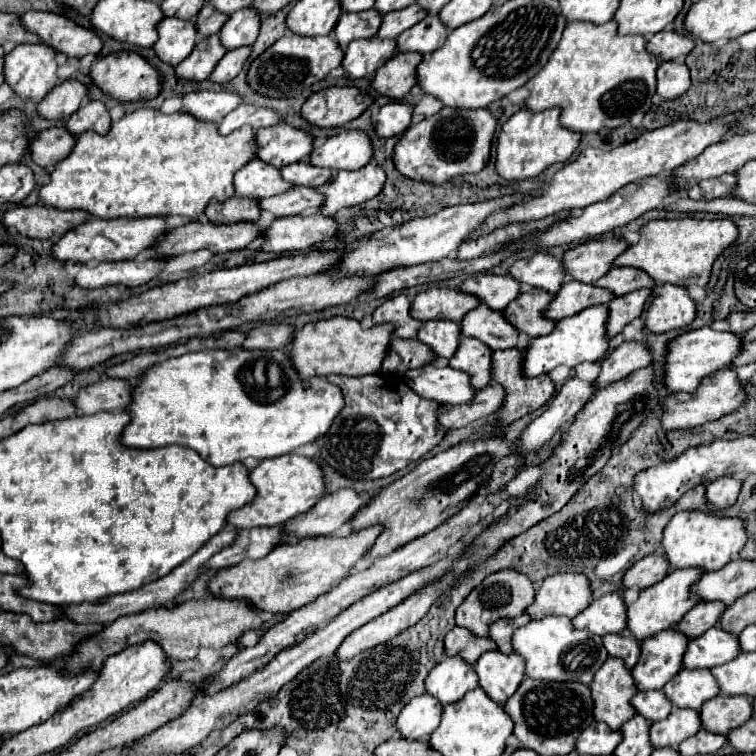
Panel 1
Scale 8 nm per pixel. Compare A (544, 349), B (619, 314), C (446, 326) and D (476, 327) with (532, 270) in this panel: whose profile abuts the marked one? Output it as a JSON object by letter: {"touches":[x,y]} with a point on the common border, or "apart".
{"A":"apart","B":"apart","C":"apart","D":"apart"}

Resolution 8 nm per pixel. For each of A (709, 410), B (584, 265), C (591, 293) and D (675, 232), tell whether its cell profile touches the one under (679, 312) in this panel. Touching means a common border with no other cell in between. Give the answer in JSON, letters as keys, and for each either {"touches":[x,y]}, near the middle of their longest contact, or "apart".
{"A":"apart","B":"apart","C":"apart","D":{"touches":[670,283]}}

